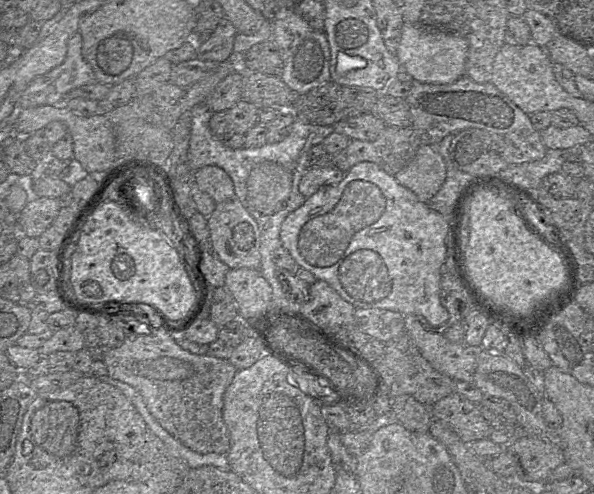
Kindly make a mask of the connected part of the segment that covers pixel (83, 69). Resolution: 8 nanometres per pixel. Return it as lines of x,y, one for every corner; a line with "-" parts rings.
76,32
67,43
67,54
62,64
44,75
36,77
20,94
17,111
43,105
59,105
67,100
67,94
78,87
96,82
91,65
82,56
82,36

